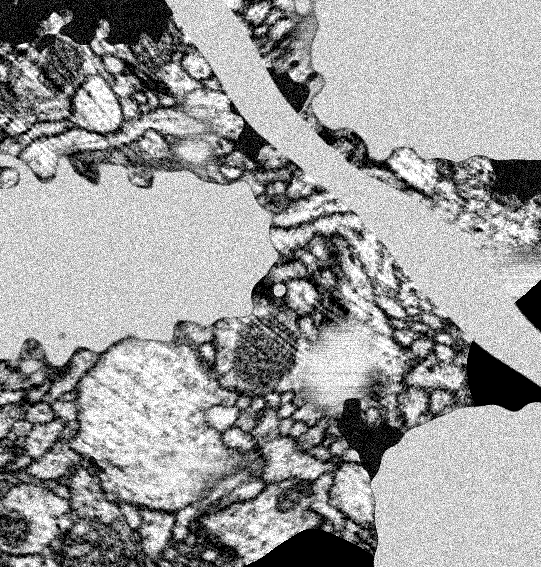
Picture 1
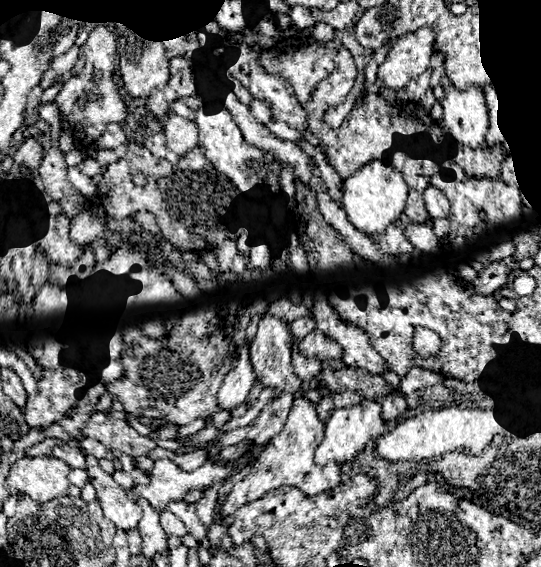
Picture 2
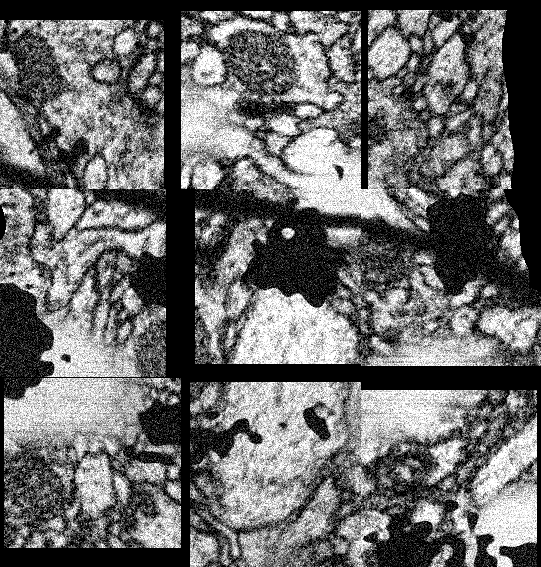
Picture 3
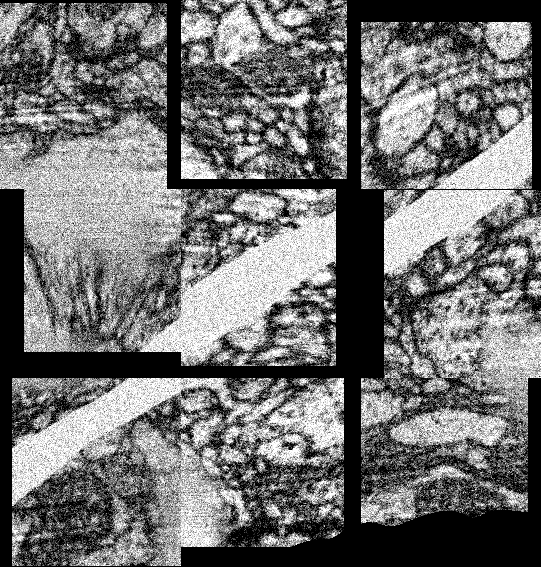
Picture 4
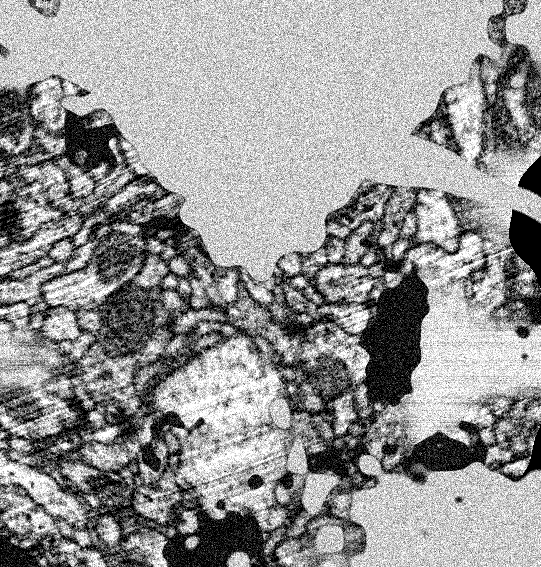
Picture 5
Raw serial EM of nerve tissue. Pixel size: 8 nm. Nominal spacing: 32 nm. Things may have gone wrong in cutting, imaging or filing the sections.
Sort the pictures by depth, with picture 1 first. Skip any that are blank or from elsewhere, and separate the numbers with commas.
1, 3, 2, 5, 4

